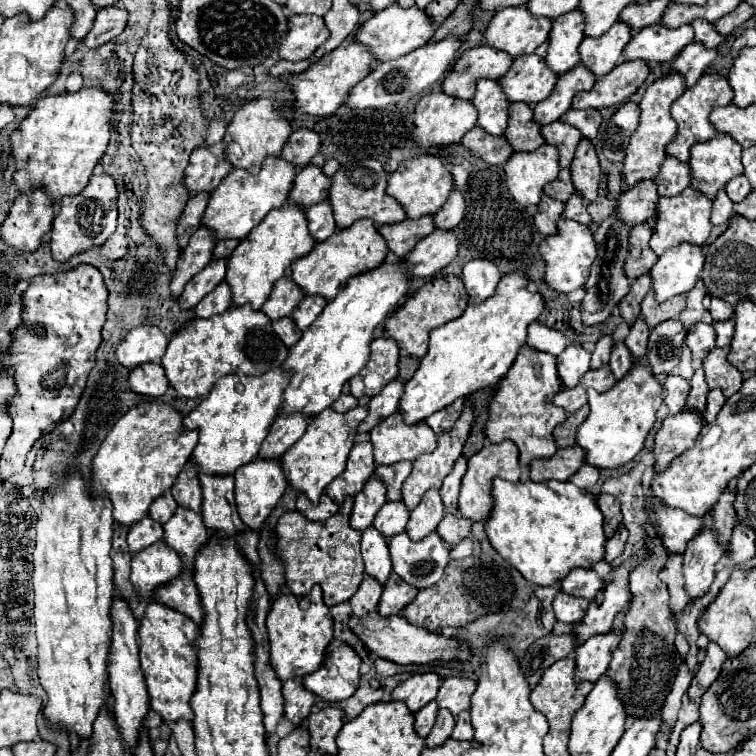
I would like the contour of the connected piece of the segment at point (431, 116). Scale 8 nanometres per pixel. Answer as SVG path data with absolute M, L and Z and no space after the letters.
M444 91L426 93L416 105L412 137L420 147L450 145L450 143L458 143L474 125L476 125L476 107L472 105L472 101L456 99L452 95L446 95Z

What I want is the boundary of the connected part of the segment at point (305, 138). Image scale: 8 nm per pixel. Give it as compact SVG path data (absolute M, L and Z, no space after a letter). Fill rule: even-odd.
M300 127L292 133L288 143L284 145L280 157L288 159L296 167L304 167L310 163L310 159L320 151L320 135L312 129Z

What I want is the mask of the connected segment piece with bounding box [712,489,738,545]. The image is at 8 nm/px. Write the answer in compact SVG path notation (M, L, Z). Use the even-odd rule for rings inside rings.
M726 489L726 493L718 499L718 503L712 509L714 527L718 529L718 535L722 537L722 543L726 543L726 545L728 545L732 527L738 523L736 513L734 513L734 507L732 507L732 501L734 501L734 491L728 491Z

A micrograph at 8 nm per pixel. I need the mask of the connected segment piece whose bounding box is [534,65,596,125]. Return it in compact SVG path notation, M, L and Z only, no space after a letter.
M578 65L572 71L560 75L552 95L534 105L534 119L542 125L558 121L568 109L572 109L572 99L578 91L588 91L596 83L596 75L588 67Z

